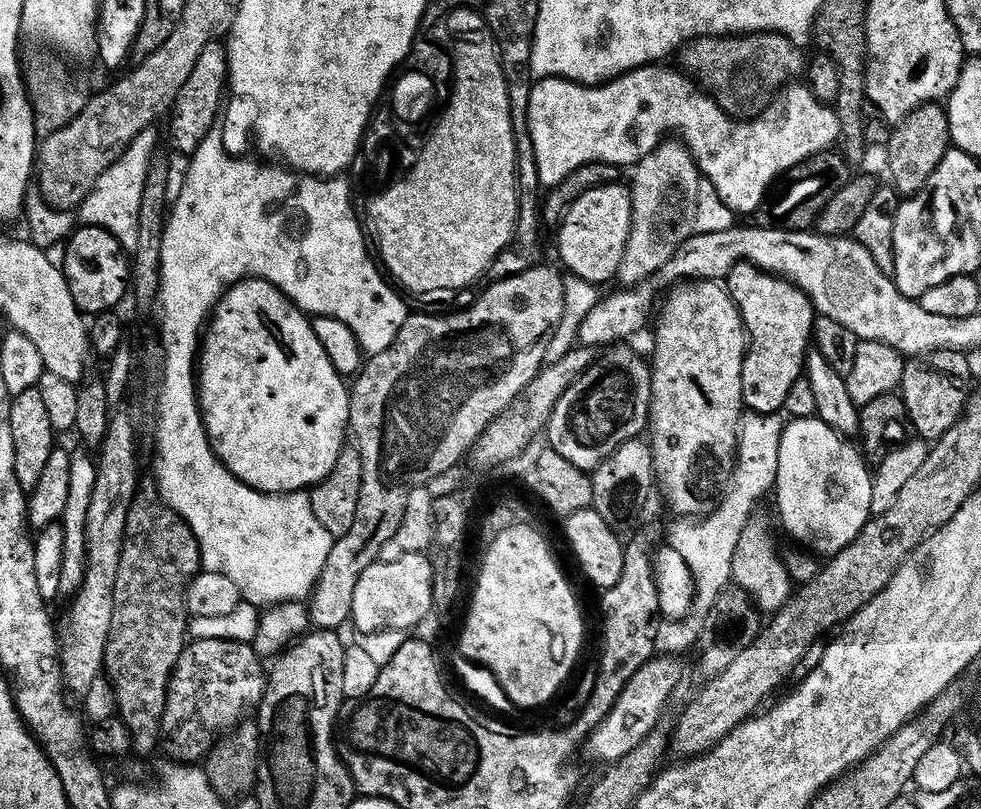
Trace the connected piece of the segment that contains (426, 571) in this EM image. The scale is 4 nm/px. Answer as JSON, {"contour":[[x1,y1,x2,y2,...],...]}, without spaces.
{"contour":[[424,554,414,556,403,556,394,562,370,563,363,569,357,589,354,590,352,599,351,623,356,624,360,632,380,632,383,628,389,628,392,632,404,632,415,624,420,624,424,619,429,618,433,611,432,606,432,572,430,562]]}

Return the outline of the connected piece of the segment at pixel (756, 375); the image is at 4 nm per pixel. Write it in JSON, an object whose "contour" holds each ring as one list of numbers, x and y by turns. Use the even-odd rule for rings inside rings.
{"contour":[[740,263,740,272,736,272,736,280,732,280,732,284,736,284,736,288,760,288,760,292,768,292,772,300,764,304,764,316,768,316,768,308,772,308,772,304,776,304,776,312,780,312,780,316,776,316,776,324,756,324,755,340,760,340,760,348,747,349,740,377,744,383,744,398,749,405,765,404,764,408,768,410,775,409,775,404,783,406,791,387,805,371,807,344,814,336,808,329,808,320,815,323,818,316,811,301,796,285,760,271,753,264],[780,320,784,320,784,324,780,324],[764,328,768,328,768,332,764,332]]}

